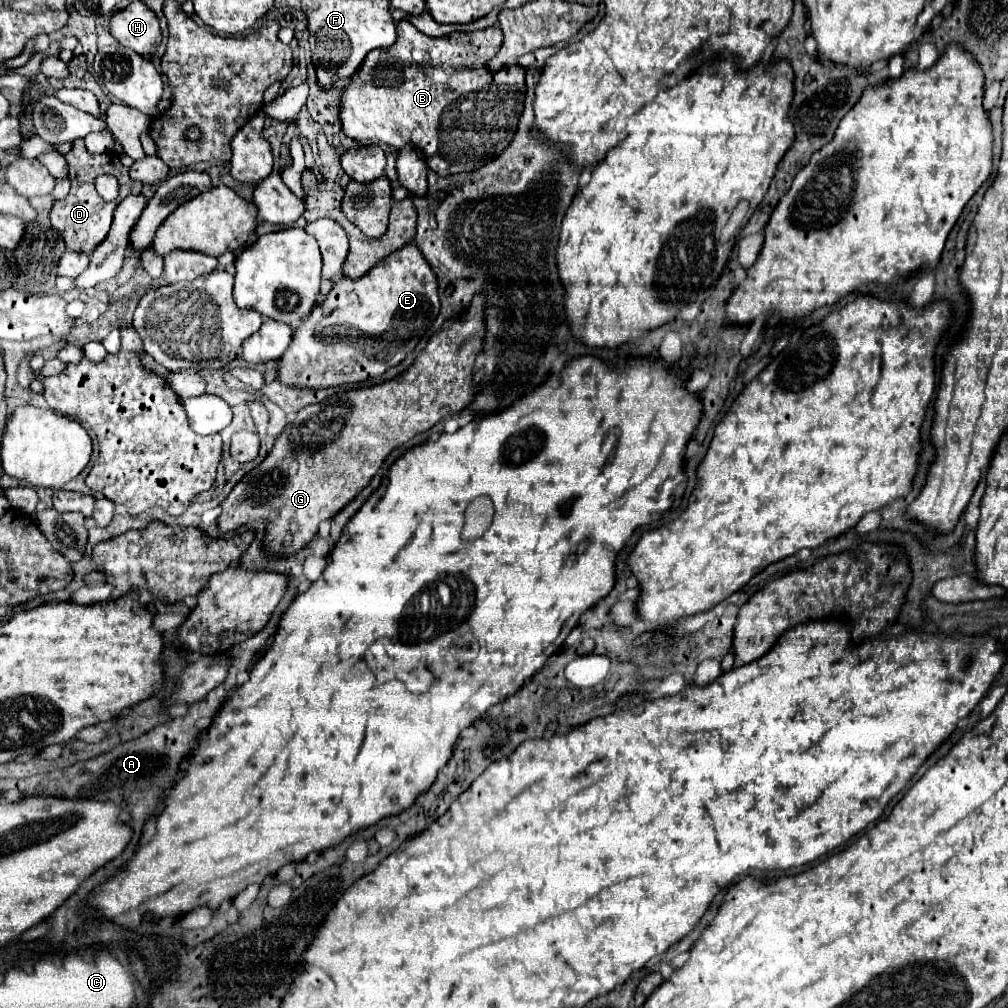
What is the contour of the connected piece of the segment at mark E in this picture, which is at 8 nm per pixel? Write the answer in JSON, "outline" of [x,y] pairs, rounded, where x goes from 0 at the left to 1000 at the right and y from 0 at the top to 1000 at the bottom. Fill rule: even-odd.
{"outline":[[[409,238],[355,278],[341,274],[331,282],[317,306],[312,306],[292,329],[290,341],[278,355],[278,377],[286,383],[325,385],[377,373],[413,345],[435,312],[435,276]]]}

